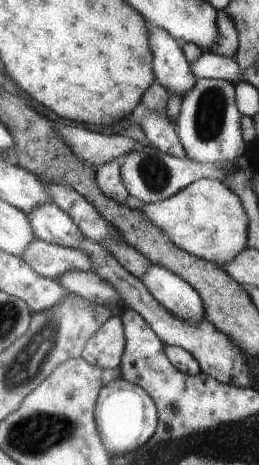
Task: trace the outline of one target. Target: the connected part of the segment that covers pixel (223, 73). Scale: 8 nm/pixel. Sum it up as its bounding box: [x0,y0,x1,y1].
[190,51,242,85]

